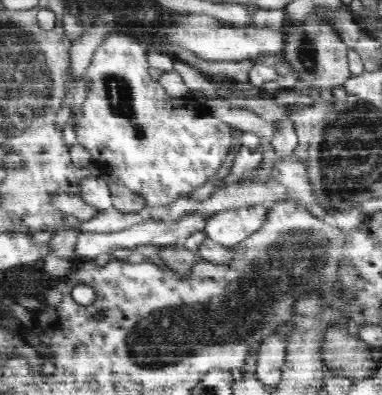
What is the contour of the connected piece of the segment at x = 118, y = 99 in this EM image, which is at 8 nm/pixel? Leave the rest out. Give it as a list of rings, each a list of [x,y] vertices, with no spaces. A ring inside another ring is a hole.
[[[117,33],[107,37],[96,49],[87,67],[86,97],[81,105],[83,119],[79,121],[76,139],[91,151],[91,162],[102,171],[121,180],[123,184],[141,195],[146,207],[167,208],[183,195],[191,195],[205,181],[211,179],[231,147],[232,127],[211,115],[199,115],[193,99],[171,97],[165,88],[149,77],[147,47],[135,41],[136,33]]]

